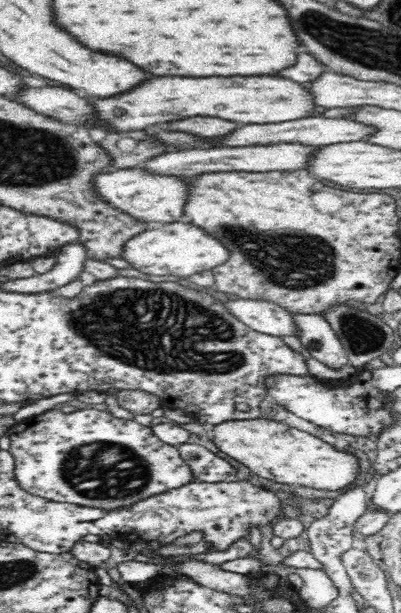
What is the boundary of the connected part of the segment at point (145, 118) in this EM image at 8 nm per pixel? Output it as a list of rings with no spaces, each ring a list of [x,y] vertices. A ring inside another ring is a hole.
[[[153,77],[149,81],[139,83],[130,91],[119,95],[109,95],[107,98],[89,98],[91,104],[91,119],[83,123],[85,128],[102,128],[108,132],[149,131],[153,127],[163,126],[167,122],[179,121],[185,118],[218,117],[237,122],[239,125],[255,123],[281,123],[301,119],[313,115],[315,104],[311,94],[304,91],[303,84],[283,77],[227,77],[227,79],[179,79],[179,77]]]

